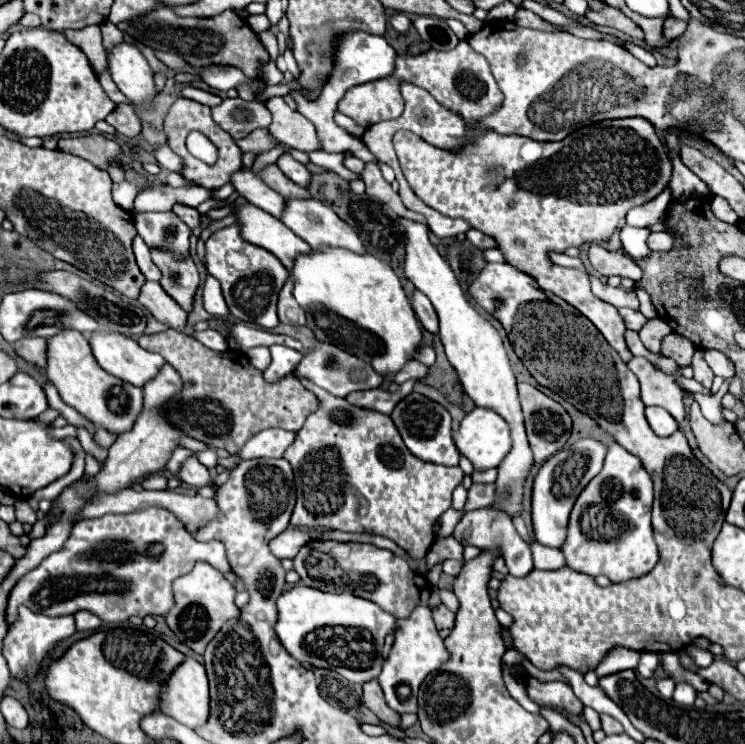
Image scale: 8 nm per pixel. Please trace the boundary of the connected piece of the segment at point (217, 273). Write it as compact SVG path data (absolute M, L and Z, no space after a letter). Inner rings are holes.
M238 224L222 228L206 240L204 264L208 274L214 276L222 286L230 316L248 324L262 326L266 330L272 330L280 324L276 316L276 300L280 286L284 286L284 282L288 280L288 270L282 266L280 260L274 258L274 254L268 254L268 250L260 250L252 244L246 244L240 238Z

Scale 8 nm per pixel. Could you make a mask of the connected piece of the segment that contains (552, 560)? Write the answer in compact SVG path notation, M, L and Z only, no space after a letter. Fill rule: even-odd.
M532 542L530 548L534 554L534 568L538 570L557 570L566 565L561 550L548 550L546 546L540 546L538 542Z

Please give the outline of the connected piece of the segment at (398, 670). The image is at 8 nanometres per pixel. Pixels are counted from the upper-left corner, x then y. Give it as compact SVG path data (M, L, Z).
M426 606L414 608L410 618L398 620L398 630L394 636L394 646L390 650L388 660L382 666L378 682L384 692L386 704L398 714L416 714L418 712L418 688L422 680L436 668L440 668L448 660L448 650L444 648L444 640L438 636L438 630L432 620L432 612Z

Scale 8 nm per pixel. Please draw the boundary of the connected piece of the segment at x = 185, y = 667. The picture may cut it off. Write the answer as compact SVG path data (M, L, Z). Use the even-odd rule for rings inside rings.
M186 656L182 664L172 670L160 688L160 710L190 728L206 722L210 710L208 678L198 660Z

